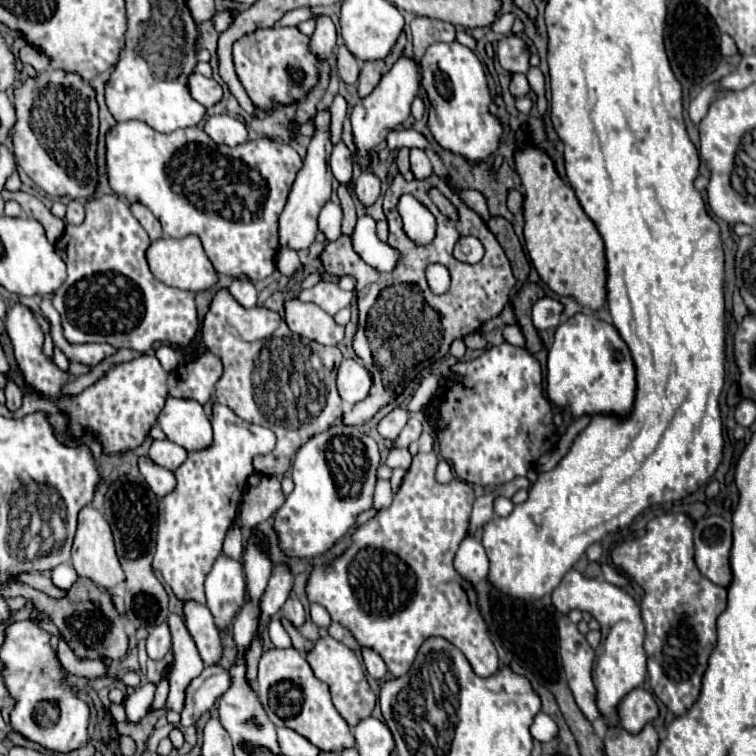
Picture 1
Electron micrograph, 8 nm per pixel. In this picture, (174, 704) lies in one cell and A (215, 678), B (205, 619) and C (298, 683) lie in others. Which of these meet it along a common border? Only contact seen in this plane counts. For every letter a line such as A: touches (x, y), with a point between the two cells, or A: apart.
A: touches (186, 689)
B: touches (193, 641)
C: apart

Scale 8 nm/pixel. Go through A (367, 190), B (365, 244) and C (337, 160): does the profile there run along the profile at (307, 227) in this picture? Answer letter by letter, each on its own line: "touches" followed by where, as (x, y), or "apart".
A: apart
B: apart
C: touches (329, 162)

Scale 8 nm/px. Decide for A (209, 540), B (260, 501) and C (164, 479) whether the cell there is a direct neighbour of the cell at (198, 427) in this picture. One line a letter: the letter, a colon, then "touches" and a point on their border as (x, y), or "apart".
A: touches (211, 440)
B: apart
C: apart

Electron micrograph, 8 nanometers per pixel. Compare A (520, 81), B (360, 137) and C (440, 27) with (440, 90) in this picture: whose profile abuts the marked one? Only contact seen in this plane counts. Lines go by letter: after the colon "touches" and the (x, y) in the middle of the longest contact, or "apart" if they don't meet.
A: apart
B: touches (420, 78)
C: touches (434, 43)

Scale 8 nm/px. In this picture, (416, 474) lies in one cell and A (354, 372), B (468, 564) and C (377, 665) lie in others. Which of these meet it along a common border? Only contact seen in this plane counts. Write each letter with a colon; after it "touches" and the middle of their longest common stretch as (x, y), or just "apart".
A: apart
B: touches (455, 568)
C: touches (379, 655)

